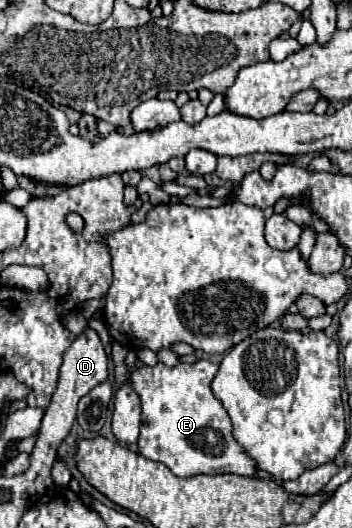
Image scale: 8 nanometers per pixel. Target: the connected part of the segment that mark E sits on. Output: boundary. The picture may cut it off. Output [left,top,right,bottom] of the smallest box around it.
[131,359,257,477]

